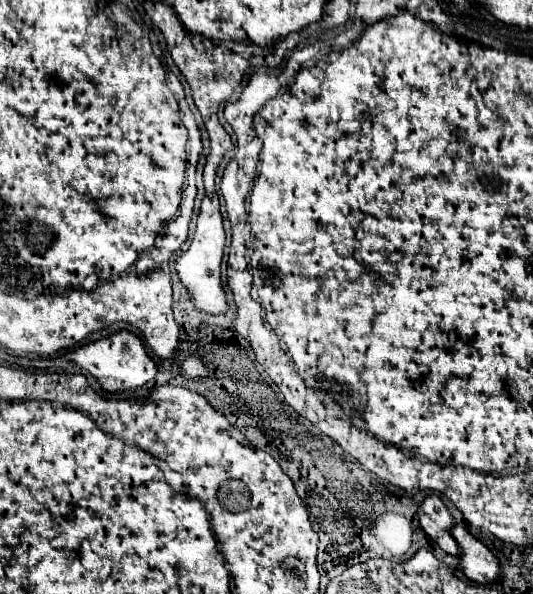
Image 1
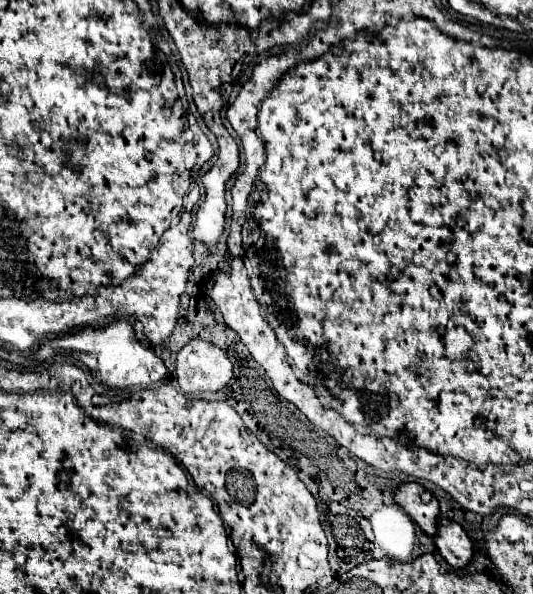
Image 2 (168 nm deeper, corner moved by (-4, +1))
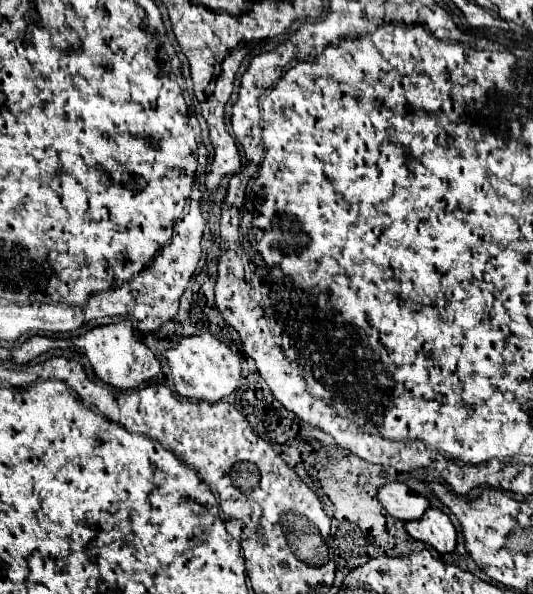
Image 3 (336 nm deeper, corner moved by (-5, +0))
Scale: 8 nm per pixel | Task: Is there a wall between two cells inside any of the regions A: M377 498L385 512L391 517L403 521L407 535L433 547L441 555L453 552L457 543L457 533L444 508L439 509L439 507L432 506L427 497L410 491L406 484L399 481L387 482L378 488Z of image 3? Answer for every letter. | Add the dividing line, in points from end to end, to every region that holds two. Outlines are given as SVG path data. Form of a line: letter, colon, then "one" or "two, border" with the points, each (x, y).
A: two, border (431, 506), (421, 516), (403, 521)

